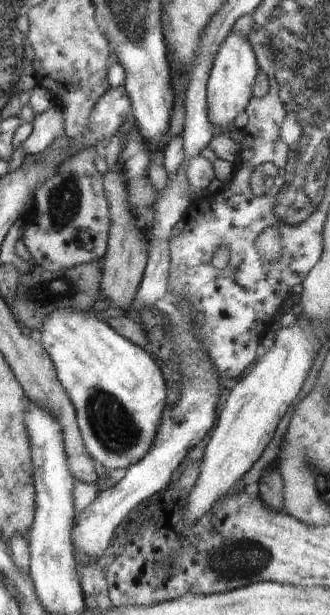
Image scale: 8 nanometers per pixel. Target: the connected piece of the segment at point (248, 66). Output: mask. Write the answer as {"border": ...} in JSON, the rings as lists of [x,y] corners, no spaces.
{"border":[[[231,32],[219,46],[207,80],[207,111],[213,125],[222,131],[236,129],[234,119],[245,111],[252,98],[252,87],[258,69],[249,38]]]}

